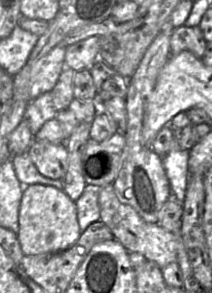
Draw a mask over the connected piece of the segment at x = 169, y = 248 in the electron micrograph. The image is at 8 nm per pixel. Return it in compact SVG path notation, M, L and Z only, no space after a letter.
M113 184L100 188L99 191L100 220L112 232L114 239L130 252L143 255L146 261L156 263L161 269L168 264L177 262L177 236L164 229L159 223L146 222L131 206L119 201Z

